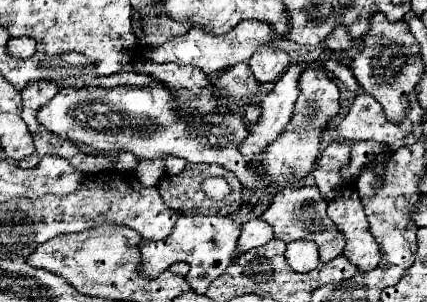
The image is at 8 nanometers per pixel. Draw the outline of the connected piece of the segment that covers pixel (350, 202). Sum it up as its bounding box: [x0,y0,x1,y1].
[327,189,383,271]

